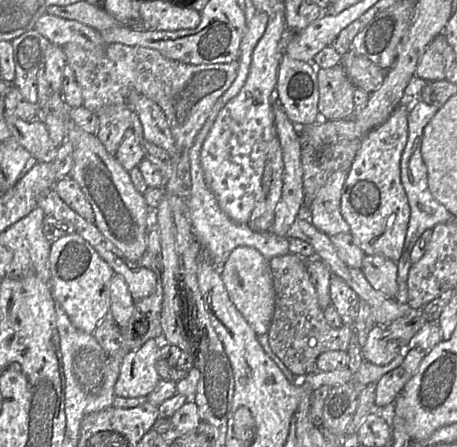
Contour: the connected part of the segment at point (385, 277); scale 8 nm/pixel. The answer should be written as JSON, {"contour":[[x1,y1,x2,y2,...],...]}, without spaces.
{"contour":[[365,255,360,270,375,291,389,299,396,298,399,284,398,267,395,262,381,256]]}

